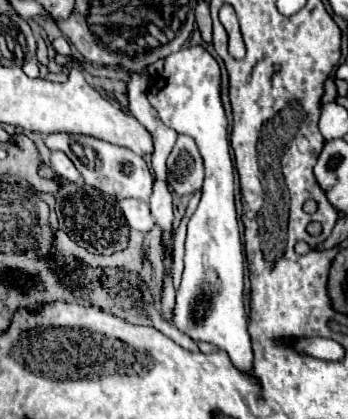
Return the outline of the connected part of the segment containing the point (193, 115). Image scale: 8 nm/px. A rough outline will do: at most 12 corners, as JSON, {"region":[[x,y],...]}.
{"region":[[204,46],[164,60],[148,100],[206,170],[176,328],[248,374],[244,250],[220,84]]}

